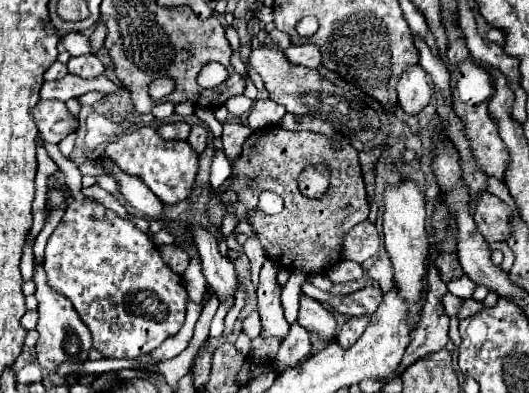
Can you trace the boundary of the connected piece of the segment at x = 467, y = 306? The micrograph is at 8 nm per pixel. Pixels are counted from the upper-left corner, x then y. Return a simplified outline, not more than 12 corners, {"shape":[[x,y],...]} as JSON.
{"shape":[[464,299],[458,311],[458,321],[476,315],[482,303]]}

